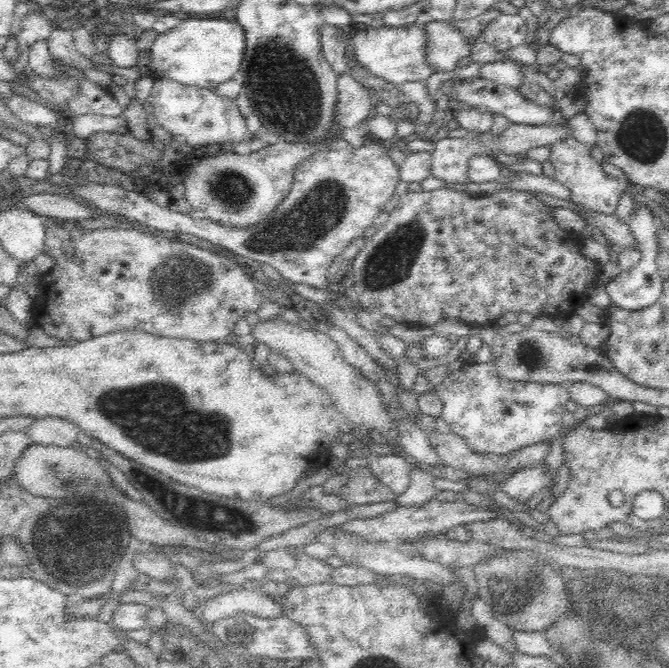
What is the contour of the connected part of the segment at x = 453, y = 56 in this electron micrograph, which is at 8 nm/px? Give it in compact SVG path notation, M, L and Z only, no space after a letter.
M436 21L425 24L427 45L426 62L436 70L450 72L456 62L471 53L469 38L464 37L452 24Z

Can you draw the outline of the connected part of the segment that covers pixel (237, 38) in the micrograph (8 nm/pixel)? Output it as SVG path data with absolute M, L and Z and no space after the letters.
M183 20L172 30L158 34L150 50L153 78L169 78L196 88L216 88L240 70L246 48L244 28L236 20Z

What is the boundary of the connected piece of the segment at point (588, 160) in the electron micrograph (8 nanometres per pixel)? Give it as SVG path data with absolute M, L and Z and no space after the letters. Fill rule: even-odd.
M571 135L568 139L556 142L551 149L549 161L556 171L555 180L570 190L569 200L590 211L607 215L617 210L616 207L622 193L628 192L628 189L616 178L608 176L601 165L592 158L590 147L582 145Z

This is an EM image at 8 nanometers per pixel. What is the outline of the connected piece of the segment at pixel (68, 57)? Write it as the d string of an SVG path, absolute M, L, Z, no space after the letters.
M55 25L46 42L52 58L67 62L73 68L93 68L94 61L76 50L73 37L67 27Z

